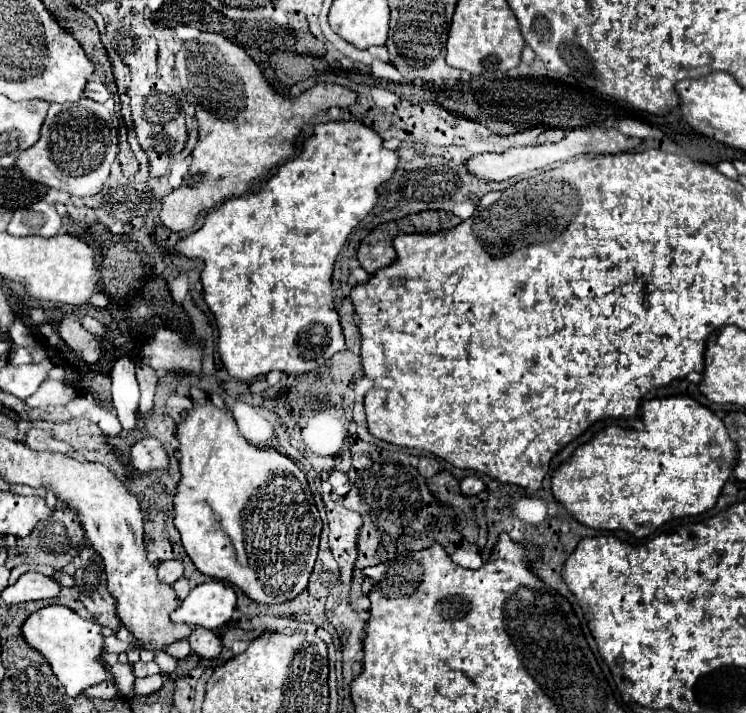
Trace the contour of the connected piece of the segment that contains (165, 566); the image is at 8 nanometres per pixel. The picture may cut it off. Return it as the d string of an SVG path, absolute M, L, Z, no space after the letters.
M167 560L159 564L157 570L157 578L165 584L173 584L175 580L179 580L183 576L183 564L179 560Z

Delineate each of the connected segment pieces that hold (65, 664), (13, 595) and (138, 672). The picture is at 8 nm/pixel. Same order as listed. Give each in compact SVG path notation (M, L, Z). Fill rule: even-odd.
M51 604L33 612L23 622L21 636L33 650L37 650L49 662L51 672L63 684L67 696L79 696L89 686L95 686L103 680L113 680L107 666L97 660L99 656L103 656L101 626L93 624L93 620L79 618L73 610L61 604Z
M25 572L19 576L19 580L3 590L3 600L5 604L23 604L23 602L33 602L33 600L45 600L45 598L55 598L59 594L61 586L53 582L49 576L37 574L37 572Z
M135 662L133 664L133 674L135 678L145 678L149 674L157 674L159 666L155 662Z

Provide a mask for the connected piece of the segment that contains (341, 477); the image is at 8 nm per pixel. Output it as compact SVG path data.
M333 472L329 478L329 484L331 484L331 490L337 494L337 496L345 496L349 492L349 478L345 472Z

